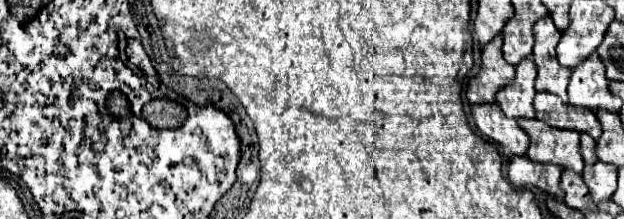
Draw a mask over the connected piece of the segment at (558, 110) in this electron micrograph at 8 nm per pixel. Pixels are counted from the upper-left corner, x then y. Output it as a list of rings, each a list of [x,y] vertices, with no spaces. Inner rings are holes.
[[[537,93],[533,105],[535,105],[535,117],[545,121],[551,127],[585,131],[595,141],[597,137],[601,137],[601,123],[597,121],[591,109],[579,109],[573,105],[565,105],[553,93]]]

